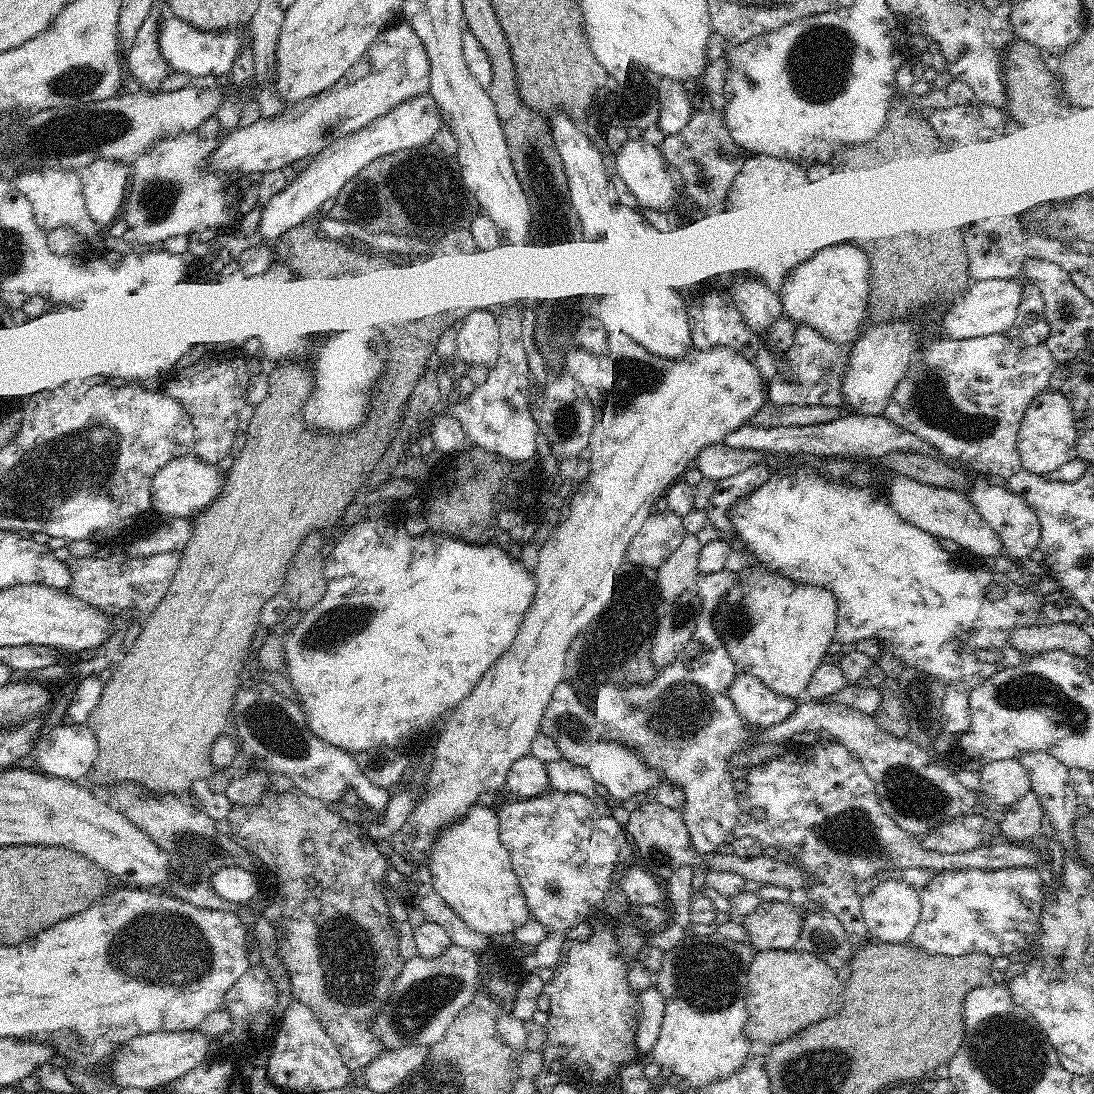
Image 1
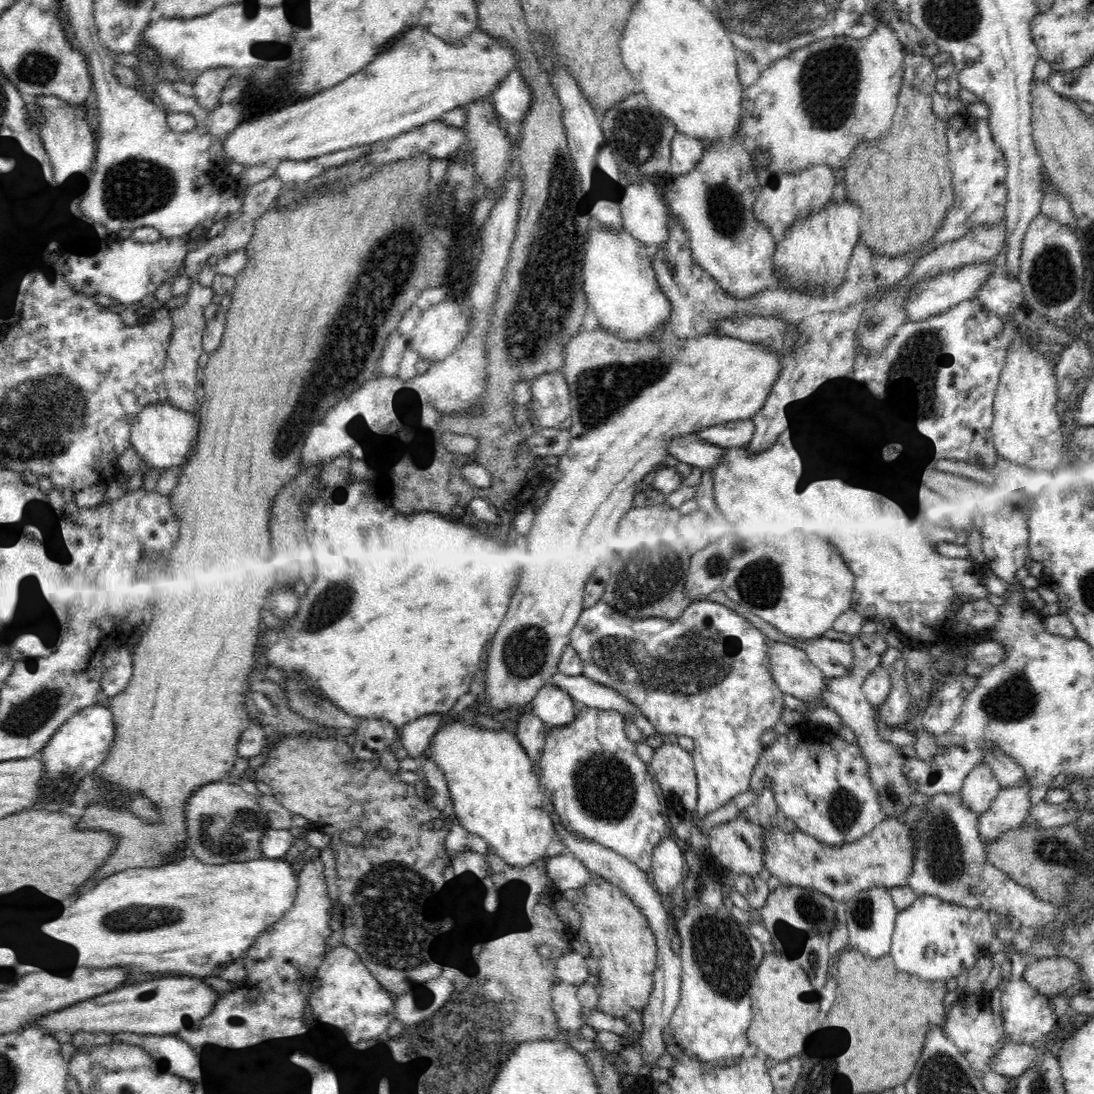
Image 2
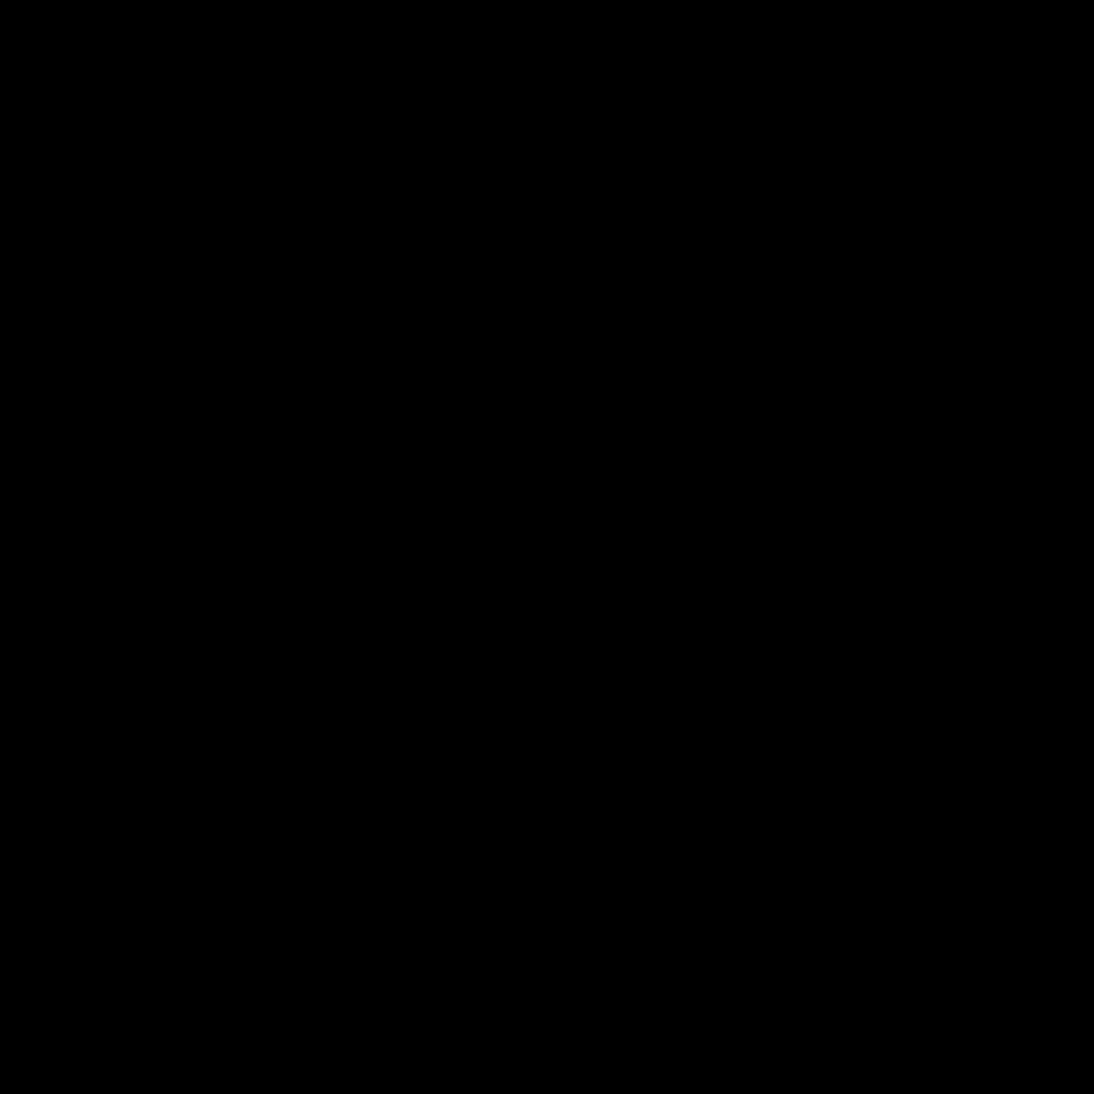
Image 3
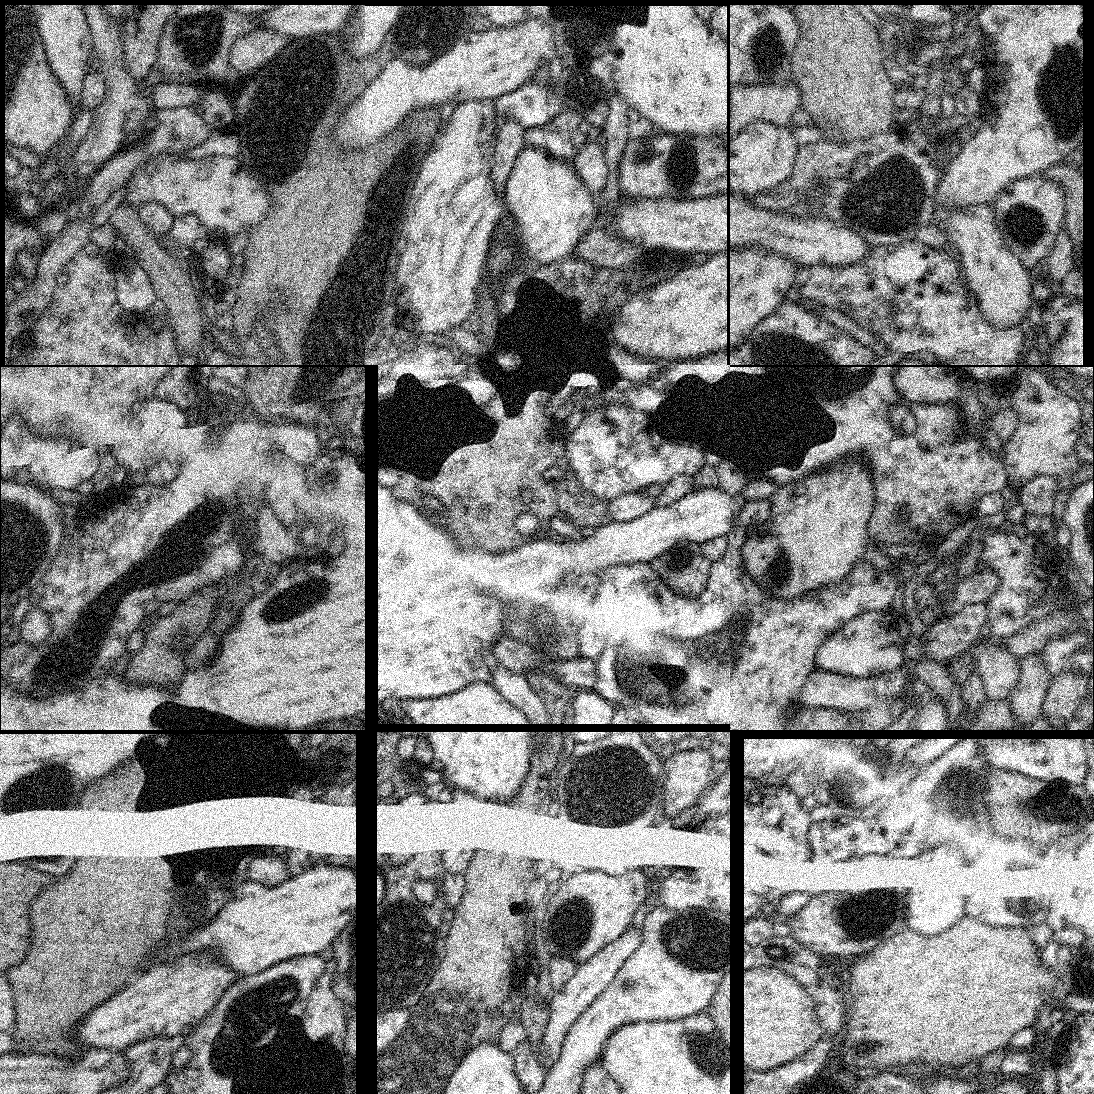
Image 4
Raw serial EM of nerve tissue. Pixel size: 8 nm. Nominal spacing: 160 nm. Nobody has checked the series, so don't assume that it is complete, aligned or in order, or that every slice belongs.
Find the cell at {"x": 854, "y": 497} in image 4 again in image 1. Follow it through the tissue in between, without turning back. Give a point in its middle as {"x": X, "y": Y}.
{"x": 777, "y": 630}

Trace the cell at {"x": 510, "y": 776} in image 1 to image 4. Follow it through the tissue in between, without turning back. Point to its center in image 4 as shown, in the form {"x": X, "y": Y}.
{"x": 592, "y": 715}

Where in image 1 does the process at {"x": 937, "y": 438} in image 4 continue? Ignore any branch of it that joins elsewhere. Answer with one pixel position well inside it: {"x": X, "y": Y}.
{"x": 899, "y": 587}

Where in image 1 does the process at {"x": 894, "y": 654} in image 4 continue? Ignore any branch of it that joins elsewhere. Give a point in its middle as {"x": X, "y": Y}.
{"x": 827, "y": 681}

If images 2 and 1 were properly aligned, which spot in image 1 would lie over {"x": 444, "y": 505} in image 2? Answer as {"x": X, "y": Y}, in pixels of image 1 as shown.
{"x": 468, "y": 528}

